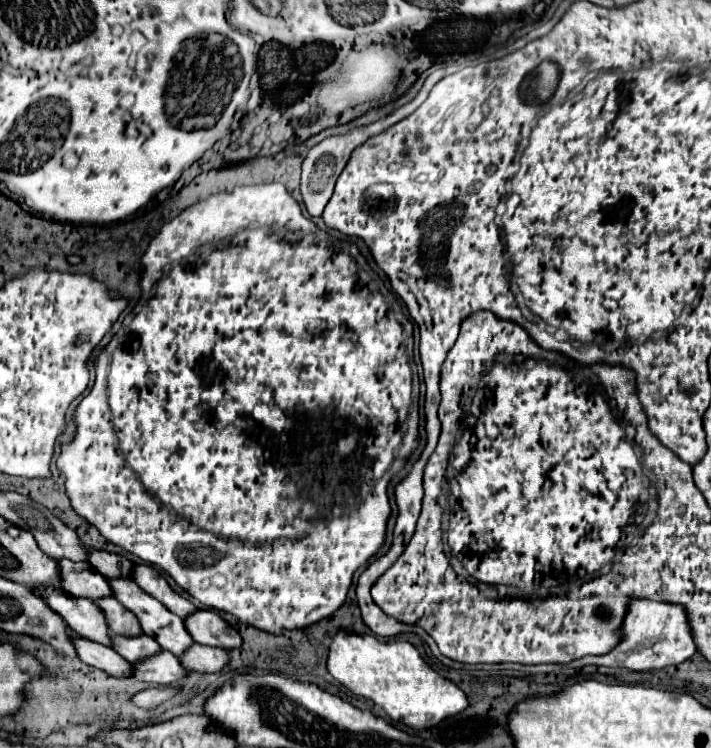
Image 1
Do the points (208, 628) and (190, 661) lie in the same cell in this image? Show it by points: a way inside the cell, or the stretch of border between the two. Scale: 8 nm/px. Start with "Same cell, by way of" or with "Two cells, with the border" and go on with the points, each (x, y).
Two cells, with the border (196, 643), (199, 643), (200, 645), (207, 645), (208, 647), (219, 647), (222, 649), (229, 650)

